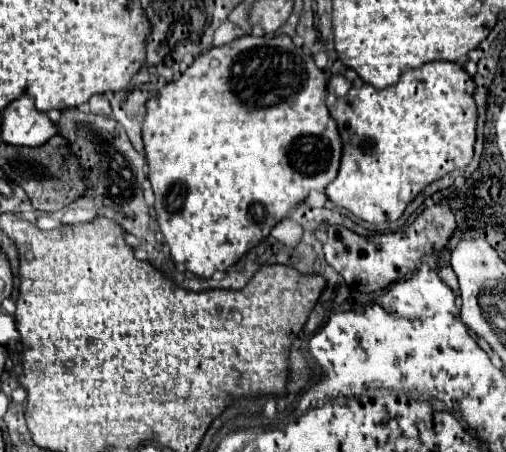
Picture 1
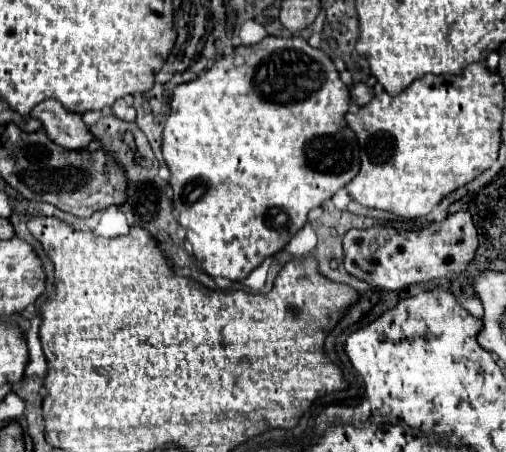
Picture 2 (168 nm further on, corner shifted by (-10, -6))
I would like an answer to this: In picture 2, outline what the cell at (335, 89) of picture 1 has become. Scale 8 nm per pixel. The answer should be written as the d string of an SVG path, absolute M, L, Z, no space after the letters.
M357 82L357 84L351 88L351 102L353 102L353 104L363 106L363 104L367 104L371 98L373 98L373 90L371 90L367 84Z

